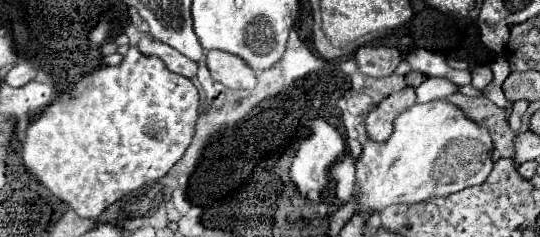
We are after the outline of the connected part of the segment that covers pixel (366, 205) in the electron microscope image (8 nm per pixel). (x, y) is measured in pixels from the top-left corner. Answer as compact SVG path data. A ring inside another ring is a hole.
M433 100L427 104L415 104L395 118L395 130L387 142L363 142L363 154L357 160L357 198L359 208L355 214L373 210L379 212L389 204L415 204L433 196L449 196L457 190L469 187L469 178L485 178L491 168L491 134L485 126L469 120L469 116L455 104L445 100ZM451 164L461 168L461 182L441 184L437 176L441 168Z

